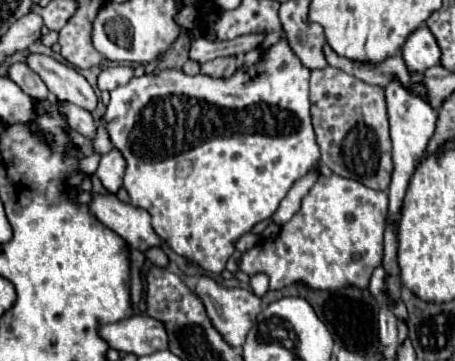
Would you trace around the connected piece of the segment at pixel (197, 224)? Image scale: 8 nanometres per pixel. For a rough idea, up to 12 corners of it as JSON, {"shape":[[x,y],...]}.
{"shape":[[285,38],[111,90],[131,204],[215,274],[319,162]]}

